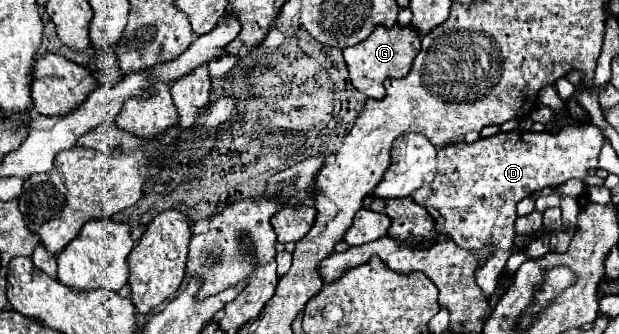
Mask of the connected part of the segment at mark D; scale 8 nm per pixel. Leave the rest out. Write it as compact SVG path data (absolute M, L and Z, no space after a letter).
M565 125L559 133L515 129L493 137L481 137L475 143L449 143L439 149L439 165L433 183L419 187L411 197L423 207L435 207L445 217L445 231L461 249L479 255L481 249L493 247L493 255L475 271L475 283L491 297L513 253L515 205L543 187L557 187L573 177L585 181L585 177L597 169L601 147L603 131L597 125Z

